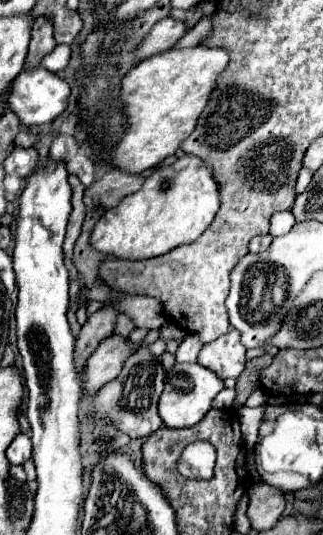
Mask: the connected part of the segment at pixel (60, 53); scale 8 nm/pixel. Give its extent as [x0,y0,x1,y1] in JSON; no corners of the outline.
[40,45,72,73]

